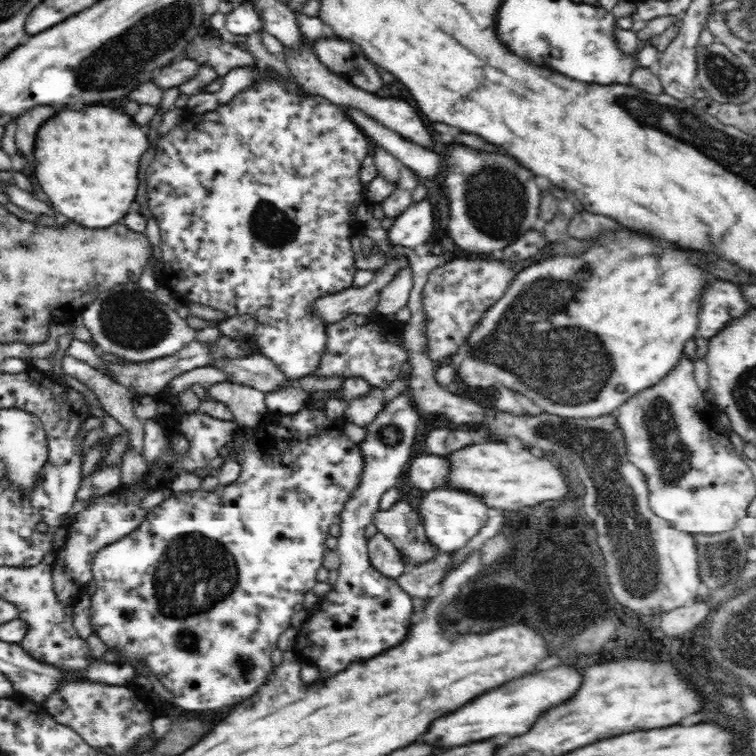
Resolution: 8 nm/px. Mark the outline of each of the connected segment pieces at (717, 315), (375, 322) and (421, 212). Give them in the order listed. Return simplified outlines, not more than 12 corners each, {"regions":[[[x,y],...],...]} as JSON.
{"regions":[[[714,280],[696,338],[710,339],[748,308],[734,284]],[[379,314],[329,324],[312,376],[358,376],[382,390],[408,361]],[[415,202],[388,231],[394,246],[416,248],[434,234],[434,205]]]}

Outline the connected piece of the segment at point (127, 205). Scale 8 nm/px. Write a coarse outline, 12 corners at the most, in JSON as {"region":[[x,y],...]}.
{"region":[[64,110],[34,176],[84,228],[134,209],[146,134],[125,114]]}

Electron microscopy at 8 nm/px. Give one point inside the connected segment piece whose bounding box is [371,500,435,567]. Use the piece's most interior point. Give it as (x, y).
(401, 524)

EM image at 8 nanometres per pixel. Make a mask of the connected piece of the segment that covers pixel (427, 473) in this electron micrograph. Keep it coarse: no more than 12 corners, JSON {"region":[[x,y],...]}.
{"region":[[422,453],[411,460],[409,480],[422,491],[448,487],[446,456]]}

